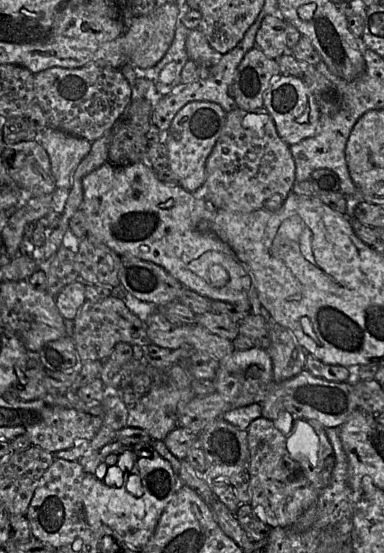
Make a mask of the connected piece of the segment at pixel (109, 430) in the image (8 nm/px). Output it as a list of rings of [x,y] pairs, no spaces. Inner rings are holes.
[[[105,386],[101,406],[103,423],[97,434],[90,440],[53,453],[54,459],[62,458],[78,461],[80,458],[92,454],[115,440],[116,433],[127,426],[129,414],[129,409],[123,400],[123,391]]]

